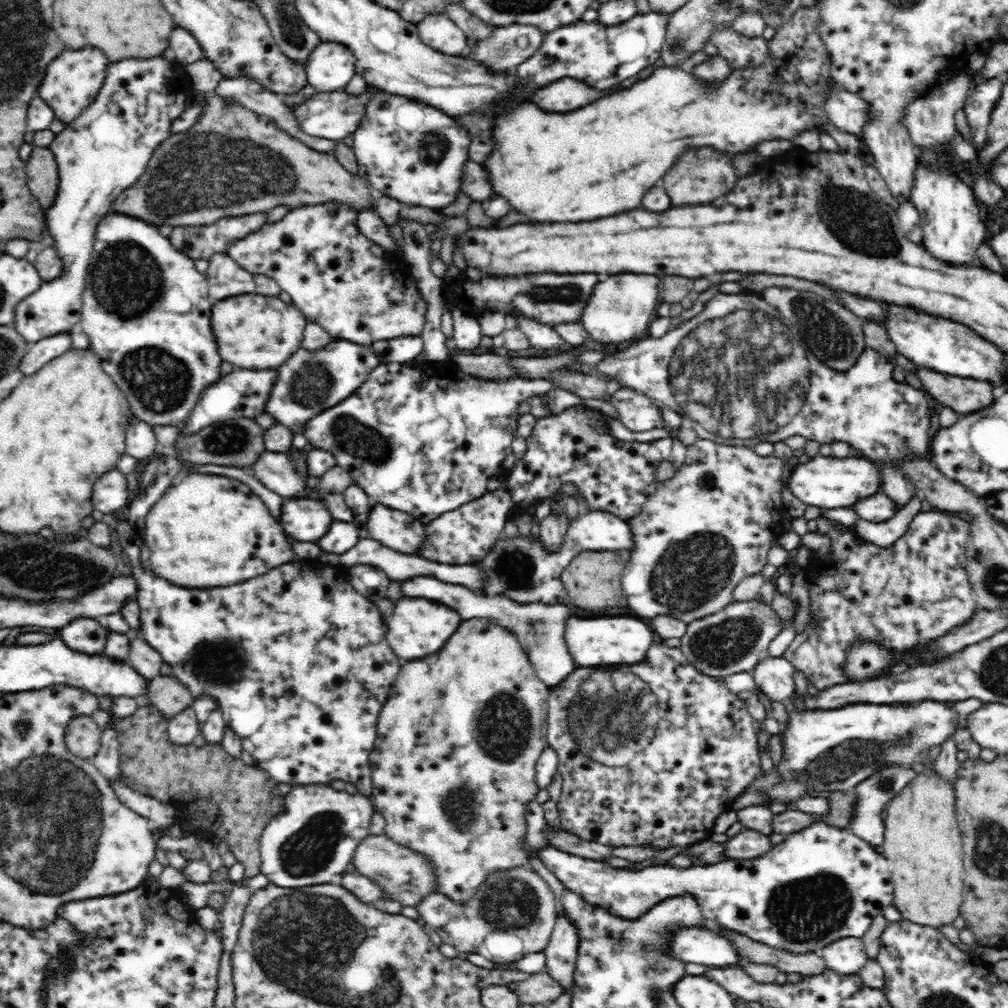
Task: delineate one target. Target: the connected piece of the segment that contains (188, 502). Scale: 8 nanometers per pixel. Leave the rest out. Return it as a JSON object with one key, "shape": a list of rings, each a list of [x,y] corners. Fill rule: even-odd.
{"shape":[[[196,472],[183,475],[165,490],[148,513],[140,536],[149,552],[149,569],[181,587],[232,586],[232,582],[242,582],[296,561],[281,524],[271,516],[264,501],[250,486],[232,477]]]}

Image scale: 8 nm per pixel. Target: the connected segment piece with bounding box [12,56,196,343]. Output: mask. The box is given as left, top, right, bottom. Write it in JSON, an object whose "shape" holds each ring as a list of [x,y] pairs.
{"shape":[[[162,56],[148,60],[130,58],[112,64],[94,102],[71,123],[66,123],[62,132],[55,134],[54,140],[47,146],[58,167],[59,188],[54,203],[45,210],[45,224],[53,240],[53,247],[62,259],[62,274],[54,280],[44,282],[35,293],[24,298],[15,307],[15,321],[12,324],[27,343],[35,343],[57,334],[72,334],[72,327],[80,322],[82,295],[88,279],[96,226],[99,226],[104,214],[110,212],[118,195],[131,188],[144,174],[152,152],[158,148],[160,142],[171,136],[171,123],[196,100],[194,90],[188,88],[190,80],[186,82],[182,78],[185,72],[180,70],[182,68],[166,62]]]}

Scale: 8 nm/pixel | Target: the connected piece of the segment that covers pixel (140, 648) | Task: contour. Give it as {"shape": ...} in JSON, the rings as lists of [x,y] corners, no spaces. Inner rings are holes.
{"shape":[[[140,636],[132,638],[126,662],[148,681],[160,675],[160,669],[164,664],[161,654]]]}

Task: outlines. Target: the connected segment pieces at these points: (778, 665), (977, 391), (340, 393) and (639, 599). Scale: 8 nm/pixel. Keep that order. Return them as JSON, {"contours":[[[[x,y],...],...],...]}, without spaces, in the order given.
{"contours":[[[[768,656],[760,661],[752,670],[752,676],[754,677],[758,691],[766,694],[770,701],[786,700],[786,698],[790,698],[790,696],[792,696],[792,692],[795,690],[793,679],[794,672],[795,667],[792,666],[789,660],[786,660],[783,656]]],[[[920,367],[917,378],[924,392],[931,395],[954,413],[970,415],[994,404],[998,390],[987,381],[962,378]]],[[[346,339],[331,340],[316,352],[300,348],[296,354],[292,354],[288,362],[274,368],[278,370],[278,382],[265,406],[266,413],[272,415],[278,424],[288,427],[288,430],[293,430],[295,434],[299,433],[311,419],[355,394],[356,390],[368,381],[371,370],[380,363],[378,356],[374,356],[370,348]]],[[[698,439],[694,444],[687,447],[685,463],[675,470],[674,476],[668,480],[658,483],[656,492],[652,494],[647,502],[644,502],[643,510],[634,514],[634,517],[627,519],[626,522],[632,531],[632,541],[634,546],[629,550],[629,558],[626,560],[624,570],[620,574],[624,578],[624,596],[628,598],[628,606],[634,610],[634,614],[642,618],[654,618],[660,614],[674,617],[688,624],[689,622],[707,617],[710,614],[720,612],[727,604],[733,601],[733,590],[736,585],[747,576],[758,574],[767,564],[766,554],[774,542],[774,524],[776,516],[786,514],[785,504],[782,504],[782,480],[784,462],[774,456],[762,457],[750,447],[744,446],[725,446],[708,439]]]]}

